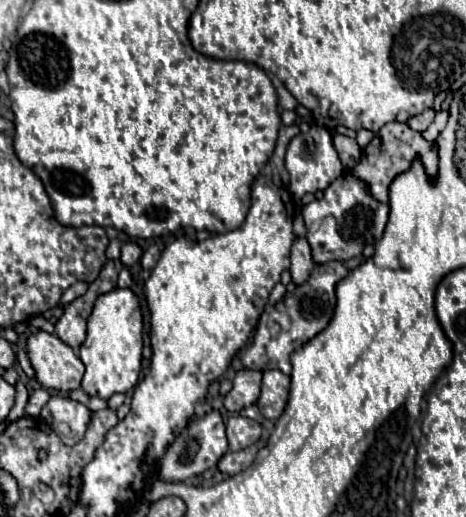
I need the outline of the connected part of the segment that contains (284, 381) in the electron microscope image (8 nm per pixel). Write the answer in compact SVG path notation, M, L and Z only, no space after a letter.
M266 370L262 380L262 394L258 400L258 408L264 418L276 420L288 402L290 392L290 376L282 374L280 370Z

